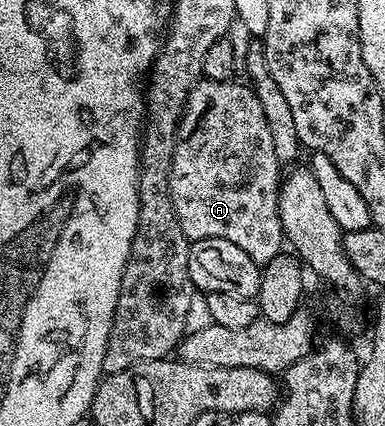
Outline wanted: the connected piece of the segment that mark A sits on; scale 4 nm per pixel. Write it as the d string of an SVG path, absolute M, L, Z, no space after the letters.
M197 80L188 92L180 126L176 129L177 142L168 167L168 193L178 226L189 241L206 238L226 238L254 258L258 265L269 264L281 255L280 244L285 243L282 222L278 214L278 198L282 183L282 163L275 154L274 140L263 114L262 103L247 83L231 80Z

